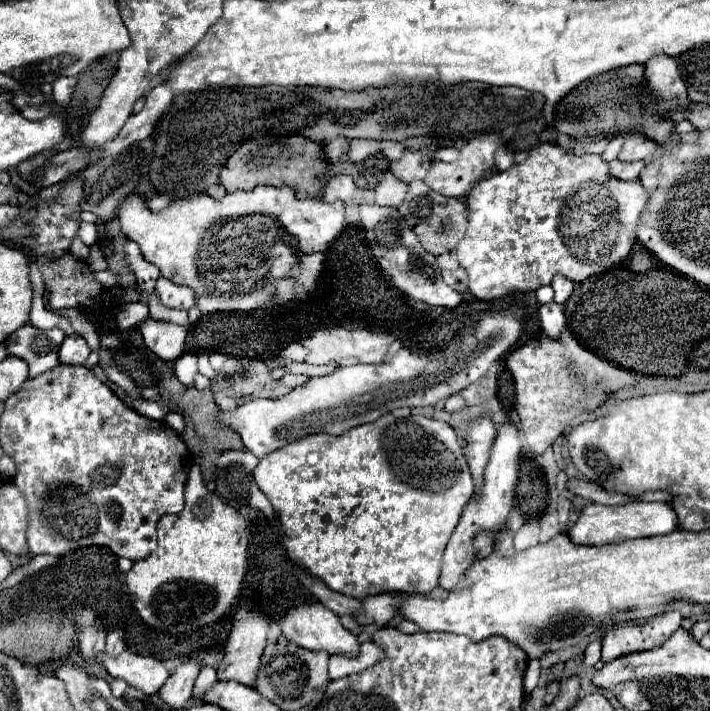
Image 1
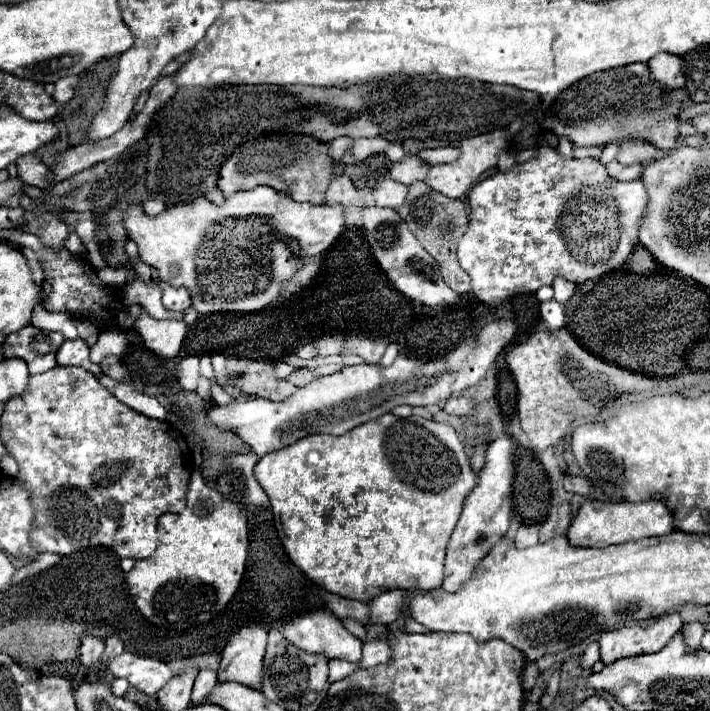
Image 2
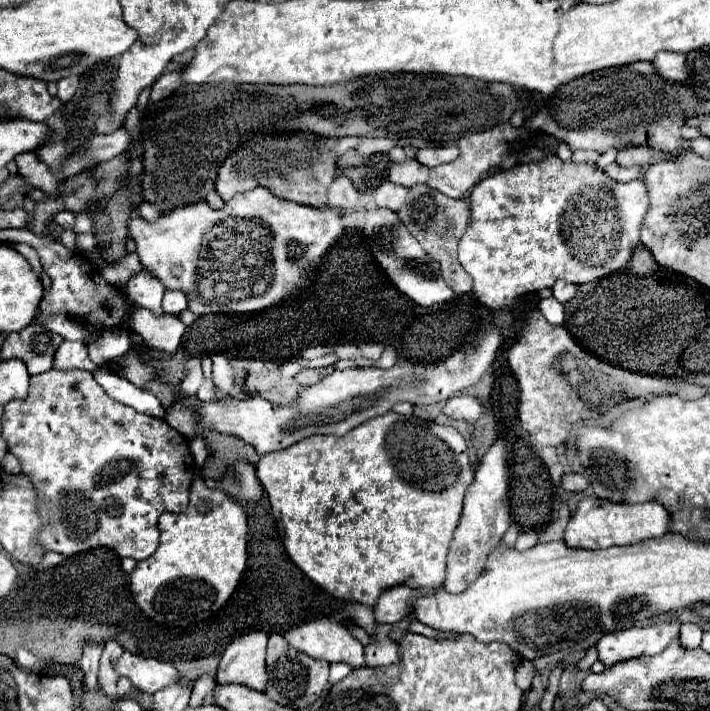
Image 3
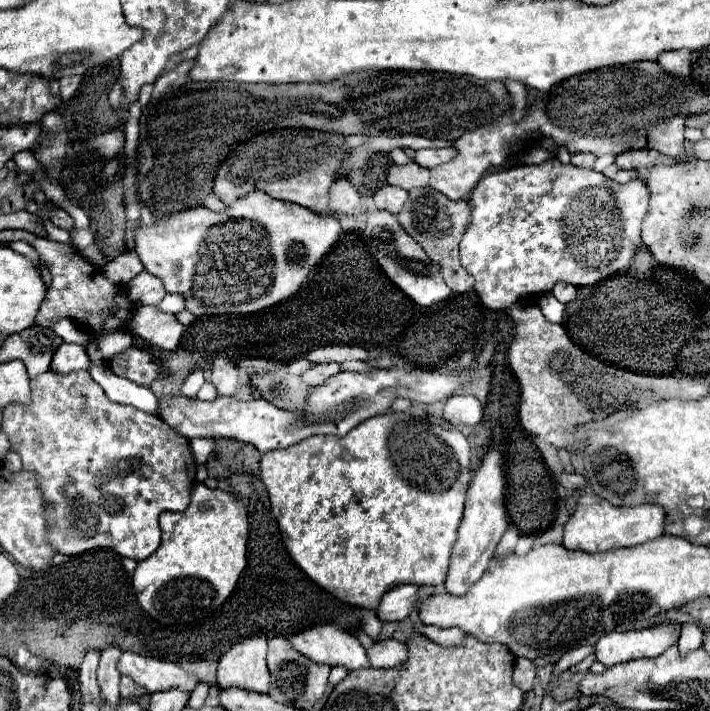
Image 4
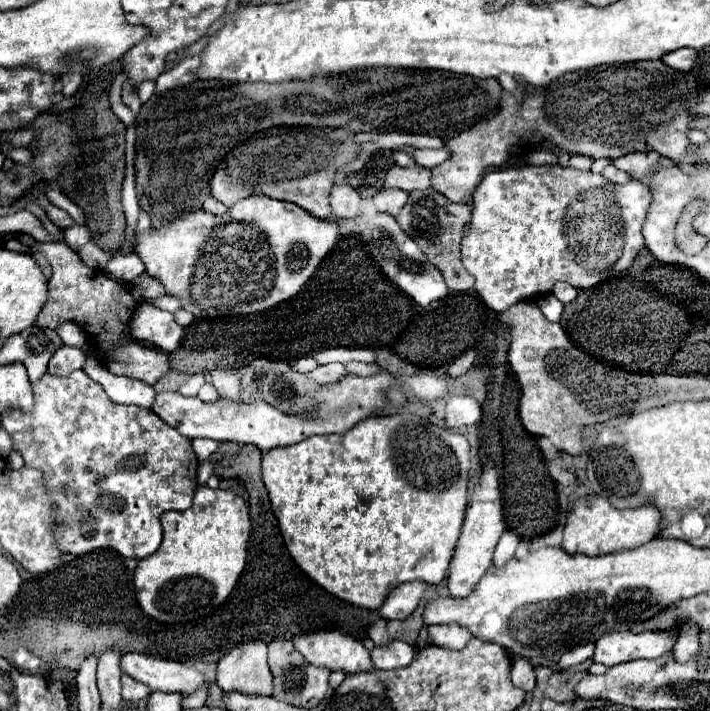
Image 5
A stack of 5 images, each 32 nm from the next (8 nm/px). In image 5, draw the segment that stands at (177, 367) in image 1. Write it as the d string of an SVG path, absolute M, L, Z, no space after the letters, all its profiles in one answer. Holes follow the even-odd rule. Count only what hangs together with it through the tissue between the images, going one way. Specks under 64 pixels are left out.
M194 374L188 382L184 382L184 384L178 388L178 392L184 394L184 396L196 396L198 390L202 388L202 384L204 384L204 376L202 376L202 374Z

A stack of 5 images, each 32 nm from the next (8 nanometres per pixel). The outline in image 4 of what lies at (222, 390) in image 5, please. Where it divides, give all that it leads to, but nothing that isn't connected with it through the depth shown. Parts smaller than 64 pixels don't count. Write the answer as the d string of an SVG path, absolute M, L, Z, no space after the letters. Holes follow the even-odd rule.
M216 358L210 382L216 386L220 396L236 396L238 394L238 392L234 392L234 386L238 386L238 372L224 358Z

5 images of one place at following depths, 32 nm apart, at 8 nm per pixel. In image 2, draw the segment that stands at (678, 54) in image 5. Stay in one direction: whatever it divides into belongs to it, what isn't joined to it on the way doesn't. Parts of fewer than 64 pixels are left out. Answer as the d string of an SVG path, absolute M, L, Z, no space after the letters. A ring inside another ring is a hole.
M660 52L648 64L652 76L660 86L670 90L684 89L686 79L682 72L682 56Z

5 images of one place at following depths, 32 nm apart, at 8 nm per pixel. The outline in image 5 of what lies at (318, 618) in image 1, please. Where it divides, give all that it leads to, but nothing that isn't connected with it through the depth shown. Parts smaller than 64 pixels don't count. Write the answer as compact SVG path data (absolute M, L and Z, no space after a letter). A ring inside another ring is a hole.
M318 632L294 640L294 648L308 660L308 664L328 670L342 670L344 674L374 672L376 666L362 642L340 632Z

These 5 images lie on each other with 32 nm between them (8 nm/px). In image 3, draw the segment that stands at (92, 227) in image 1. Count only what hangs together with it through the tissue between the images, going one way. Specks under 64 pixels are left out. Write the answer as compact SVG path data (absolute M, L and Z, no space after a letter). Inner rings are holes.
M76 212L76 224L74 232L92 232L92 222L86 212Z

